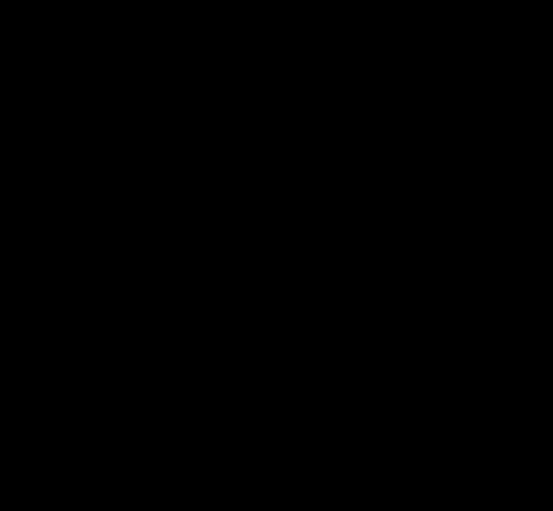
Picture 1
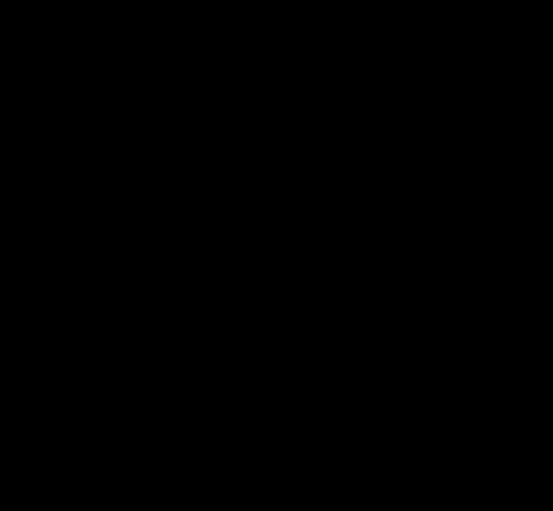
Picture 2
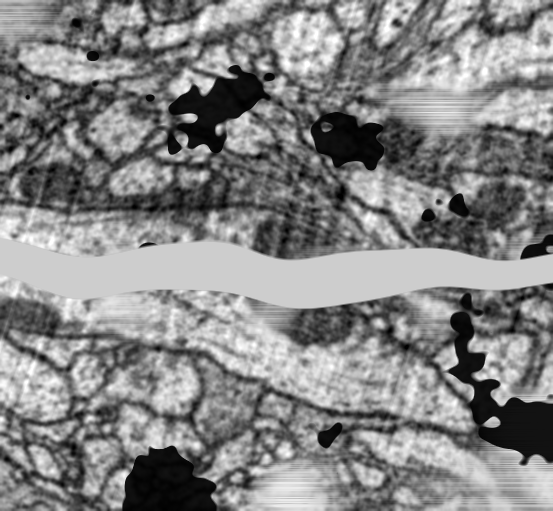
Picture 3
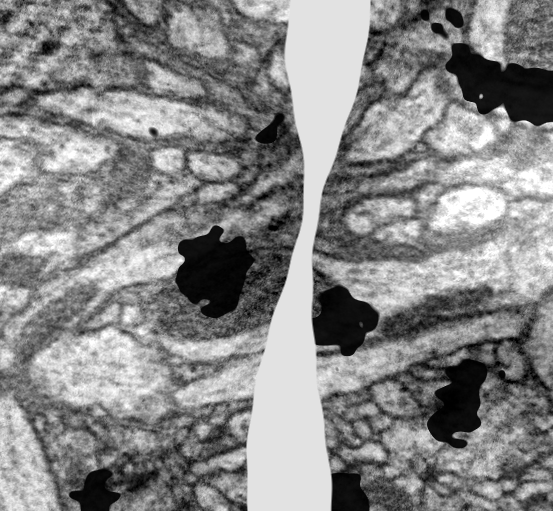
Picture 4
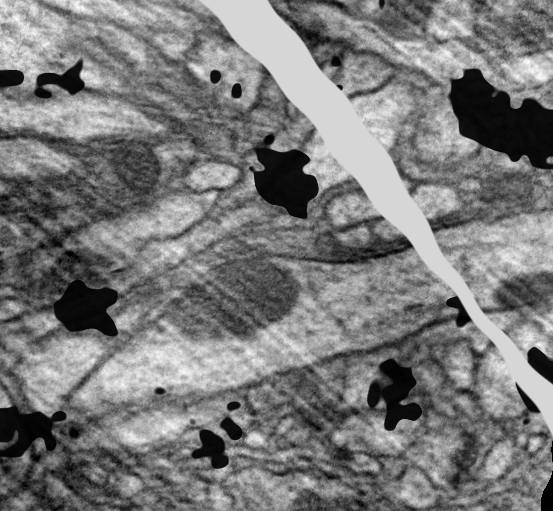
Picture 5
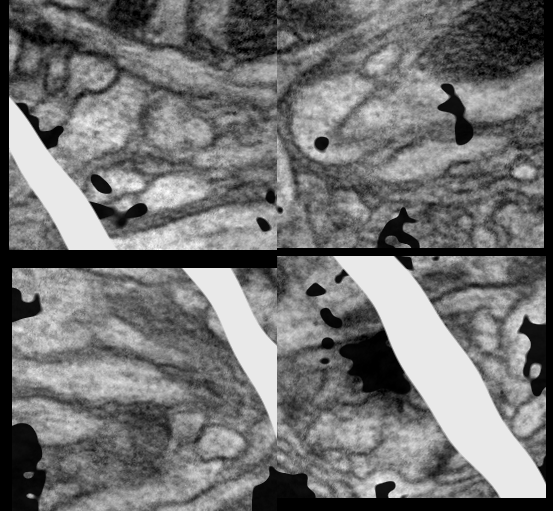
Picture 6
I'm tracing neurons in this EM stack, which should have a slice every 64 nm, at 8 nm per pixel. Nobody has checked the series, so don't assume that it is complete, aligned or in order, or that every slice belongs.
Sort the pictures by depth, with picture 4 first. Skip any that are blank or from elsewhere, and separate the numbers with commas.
4, 6, 5, 3

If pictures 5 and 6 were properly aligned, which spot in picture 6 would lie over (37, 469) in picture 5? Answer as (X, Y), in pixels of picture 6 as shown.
(299, 206)

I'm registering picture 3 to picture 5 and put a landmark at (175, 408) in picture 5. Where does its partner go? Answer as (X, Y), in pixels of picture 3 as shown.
(361, 419)

